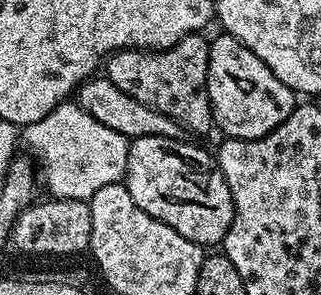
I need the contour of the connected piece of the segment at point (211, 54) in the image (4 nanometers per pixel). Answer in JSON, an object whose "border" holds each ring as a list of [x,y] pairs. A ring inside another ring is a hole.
{"border":[[[226,32],[219,36],[213,36],[208,46],[208,98],[215,128],[221,129],[225,138],[237,141],[253,141],[273,133],[296,109],[297,94],[238,39]]]}

